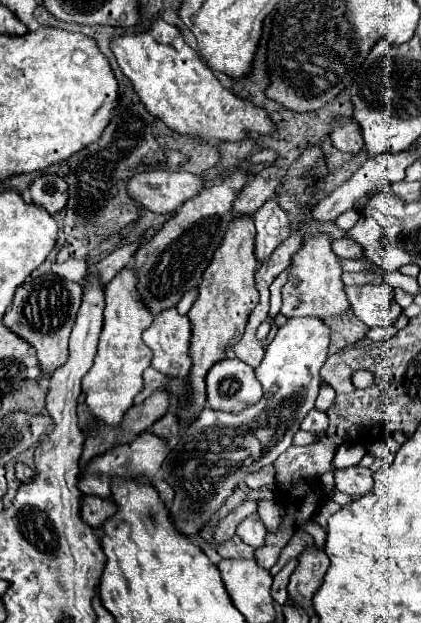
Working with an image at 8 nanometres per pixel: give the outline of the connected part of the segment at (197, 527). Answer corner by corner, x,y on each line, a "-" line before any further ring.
313,317
289,319
267,345
265,357
255,369
263,397
237,413
205,407
199,417
183,429
181,439
163,463
163,477
175,491
169,517
181,535
189,539
201,535
211,515
223,507
249,473
271,465
291,447
303,417
315,407
321,383
319,371
327,359
327,347
329,327
323,321

